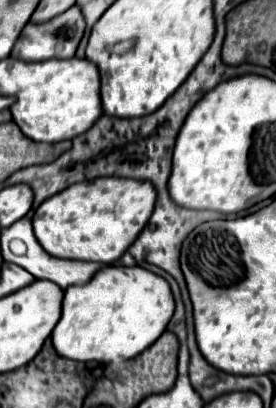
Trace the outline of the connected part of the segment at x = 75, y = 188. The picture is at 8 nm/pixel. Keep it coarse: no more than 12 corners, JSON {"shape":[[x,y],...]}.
{"shape":[[96,178],[42,202],[56,258],[114,264],[146,226],[150,182]]}

